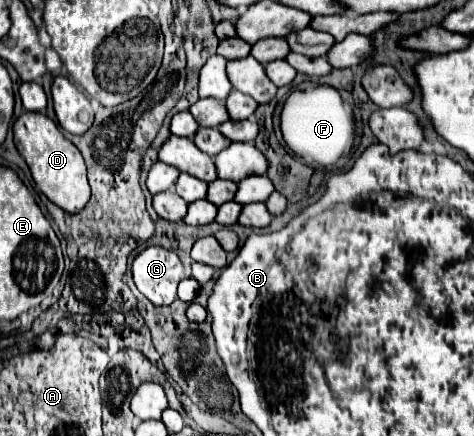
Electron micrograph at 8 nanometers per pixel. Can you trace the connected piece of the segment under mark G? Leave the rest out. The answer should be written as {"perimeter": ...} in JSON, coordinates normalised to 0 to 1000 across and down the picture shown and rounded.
{"perimeter":[[[316,562],[278,599],[278,635],[291,667],[325,700],[359,700],[384,644],[388,612],[359,571]]]}

